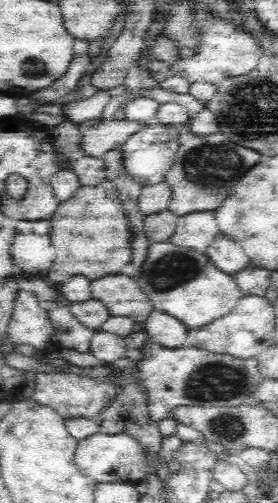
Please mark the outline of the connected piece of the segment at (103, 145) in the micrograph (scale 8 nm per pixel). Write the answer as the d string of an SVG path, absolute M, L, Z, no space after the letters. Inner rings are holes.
M105 116L102 120L88 128L83 128L81 146L85 155L102 158L110 150L120 150L125 141L143 127L149 126L146 120L127 120L122 116Z

